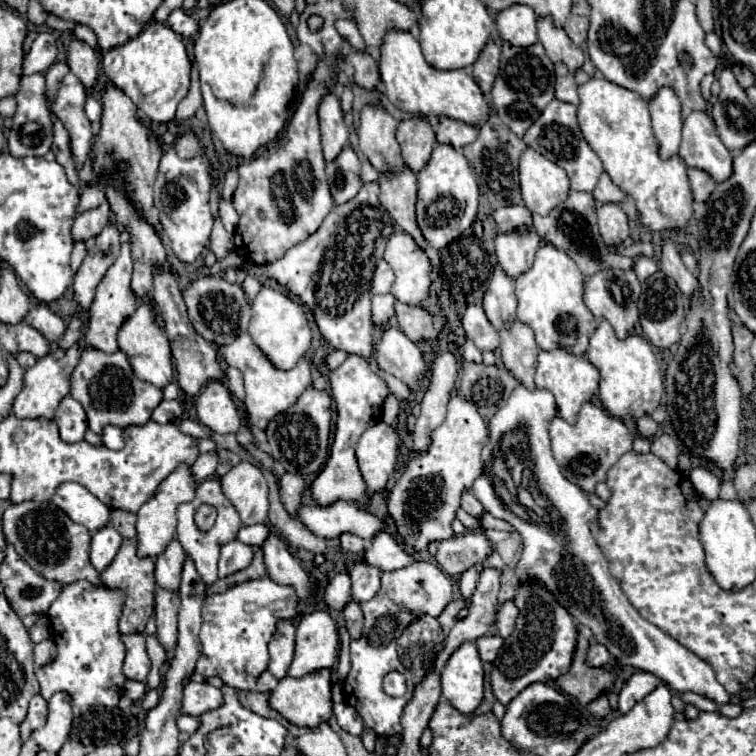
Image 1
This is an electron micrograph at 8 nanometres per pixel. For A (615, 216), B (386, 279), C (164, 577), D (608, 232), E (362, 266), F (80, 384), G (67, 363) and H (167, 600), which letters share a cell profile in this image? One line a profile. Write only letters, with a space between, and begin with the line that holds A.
A D
B
C
E
F
G
H

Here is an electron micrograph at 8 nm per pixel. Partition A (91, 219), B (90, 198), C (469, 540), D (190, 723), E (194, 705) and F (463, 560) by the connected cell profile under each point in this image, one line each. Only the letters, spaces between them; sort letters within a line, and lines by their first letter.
A
B
C F
D
E

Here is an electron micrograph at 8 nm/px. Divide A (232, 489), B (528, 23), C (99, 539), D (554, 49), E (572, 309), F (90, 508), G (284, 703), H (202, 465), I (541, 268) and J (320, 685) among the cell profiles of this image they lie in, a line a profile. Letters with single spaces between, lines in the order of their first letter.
A
B
C
D
E I
F
G J
H

